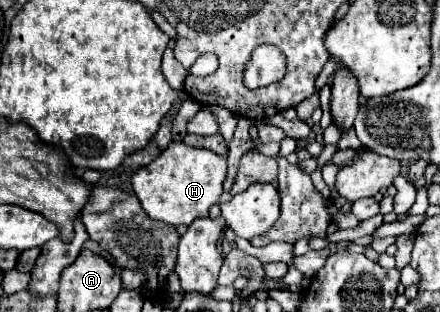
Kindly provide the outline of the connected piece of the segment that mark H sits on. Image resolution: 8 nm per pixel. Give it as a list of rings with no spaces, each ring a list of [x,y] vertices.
[[[172,141],[150,165],[132,175],[132,189],[144,211],[170,225],[190,225],[198,217],[208,217],[208,209],[218,203],[226,179],[226,159],[214,151]]]

